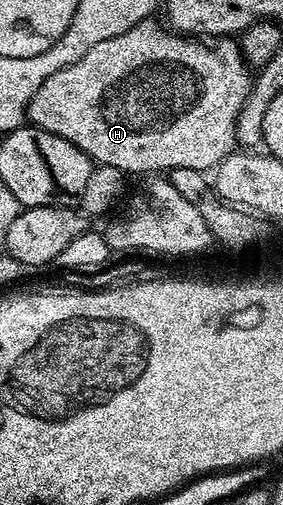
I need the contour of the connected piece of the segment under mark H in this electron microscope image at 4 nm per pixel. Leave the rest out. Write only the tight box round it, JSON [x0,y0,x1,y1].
[27,17,253,177]

